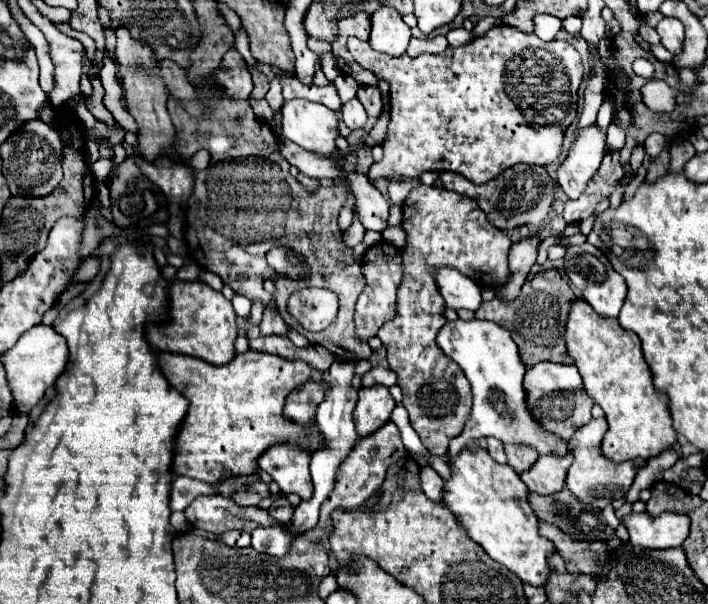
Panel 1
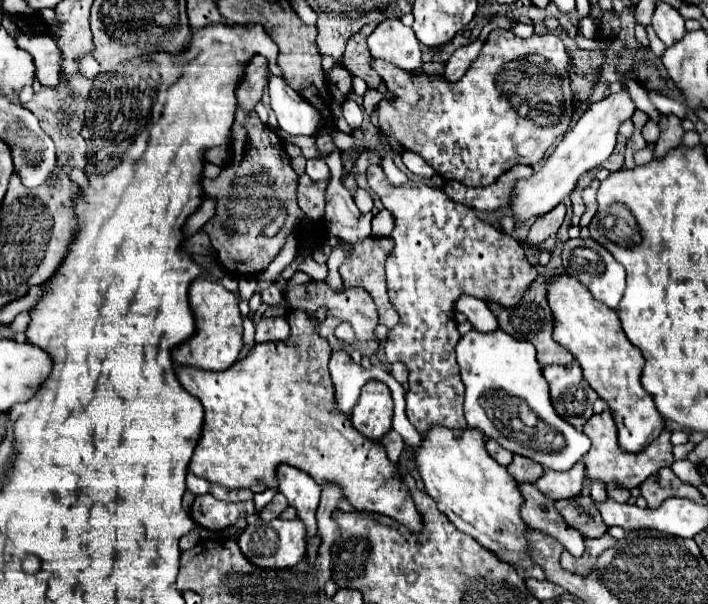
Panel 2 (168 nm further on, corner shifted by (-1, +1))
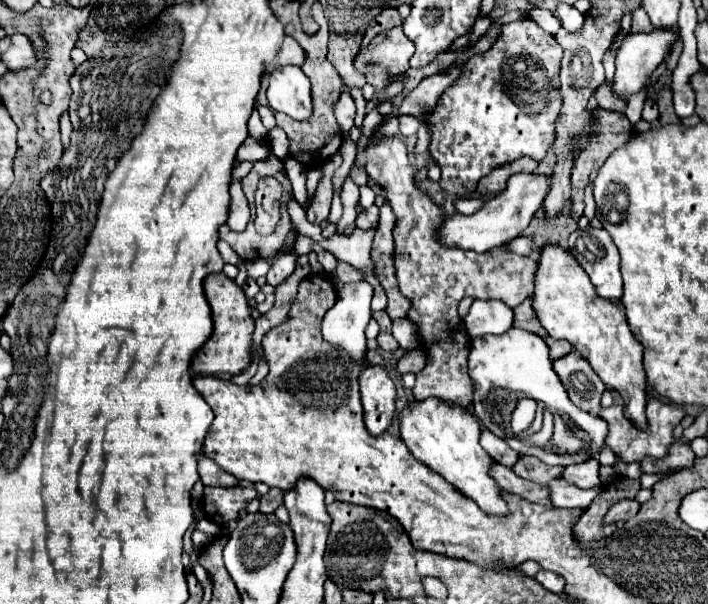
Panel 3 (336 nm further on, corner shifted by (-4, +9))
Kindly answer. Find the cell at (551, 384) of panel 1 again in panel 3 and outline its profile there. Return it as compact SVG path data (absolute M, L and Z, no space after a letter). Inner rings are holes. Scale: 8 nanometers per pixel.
M578 350L554 360L554 370L574 404L586 408L588 412L600 408L600 398L606 386Z

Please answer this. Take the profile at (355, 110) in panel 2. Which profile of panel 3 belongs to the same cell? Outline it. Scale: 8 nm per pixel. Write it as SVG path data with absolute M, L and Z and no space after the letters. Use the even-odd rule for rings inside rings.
M344 92L338 102L334 104L334 116L336 116L336 122L340 126L340 132L346 134L350 132L350 128L354 126L354 116L356 116L356 106L354 106L354 100L348 92Z

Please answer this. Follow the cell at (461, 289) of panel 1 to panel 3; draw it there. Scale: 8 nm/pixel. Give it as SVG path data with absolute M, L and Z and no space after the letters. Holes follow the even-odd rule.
M474 300L464 326L470 338L484 334L504 334L512 328L514 312L502 300Z

